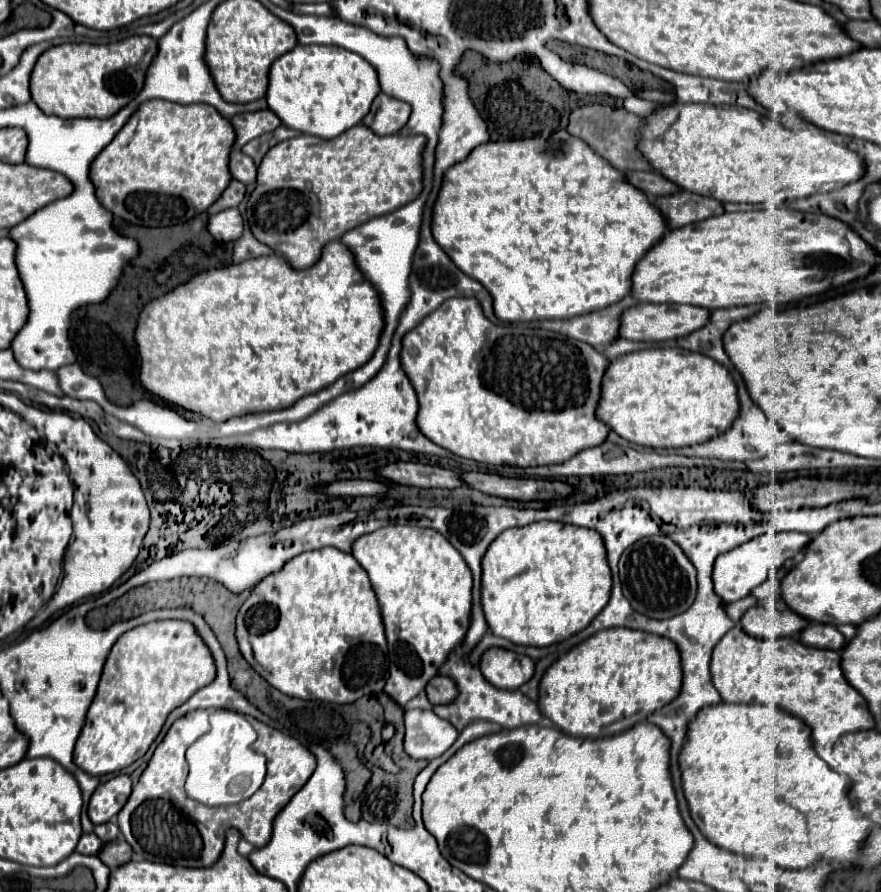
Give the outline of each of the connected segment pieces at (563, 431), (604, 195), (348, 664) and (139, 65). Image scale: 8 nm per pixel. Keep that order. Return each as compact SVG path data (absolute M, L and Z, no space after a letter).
M454 297L444 301L404 337L402 367L418 393L418 427L436 445L454 455L488 465L538 467L564 463L586 447L608 437L608 427L596 417L602 377L610 361L588 343L554 335L546 329L494 325L486 319L478 299Z
M562 129L552 133L550 137L488 141L476 147L468 155L468 159L450 167L444 175L444 183L438 201L434 205L432 233L438 245L456 263L456 267L460 271L466 271L466 275L480 281L490 291L490 295L494 297L496 317L506 323L522 323L522 321L540 321L540 319L570 319L574 315L584 315L590 311L598 311L602 307L610 307L610 303L618 303L618 299L630 295L632 291L630 275L634 273L638 259L642 259L642 255L646 255L650 247L662 241L662 237L668 233L668 223L660 213L660 209L644 195L644 191L634 187L622 171L610 167L610 163L606 163L606 159L602 159L596 151L592 151L586 143L582 143L582 139Z
M334 547L302 553L280 571L264 577L240 607L236 637L244 659L278 691L328 703L354 703L364 695L382 693L388 679L388 645L380 607L364 567Z
M134 35L110 45L62 43L44 51L30 79L32 101L56 117L110 119L142 91L146 71L158 55L158 41L148 35Z

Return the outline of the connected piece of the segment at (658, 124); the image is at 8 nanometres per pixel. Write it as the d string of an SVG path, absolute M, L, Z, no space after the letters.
M674 103L666 105L646 119L646 125L640 129L640 151L648 157L650 165L674 181L678 187L714 197L722 203L774 203L782 205L784 201L810 197L816 193L832 191L834 187L846 187L854 179L862 177L864 163L862 157L830 141L814 125L806 127L788 127L780 119L762 117L756 111L736 107L736 105L708 105L708 103Z

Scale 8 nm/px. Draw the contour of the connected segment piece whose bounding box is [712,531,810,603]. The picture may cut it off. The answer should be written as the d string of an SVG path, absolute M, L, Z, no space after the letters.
M764 533L746 545L740 545L728 553L722 553L714 563L714 591L722 597L724 603L734 603L752 593L754 587L762 585L768 579L770 569L782 569L788 559L800 553L810 543L810 535L802 533Z

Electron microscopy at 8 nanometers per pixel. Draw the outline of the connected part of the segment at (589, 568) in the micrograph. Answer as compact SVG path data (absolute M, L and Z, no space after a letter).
M538 521L502 531L482 559L482 607L494 635L516 645L548 647L594 621L612 591L602 537L584 527Z

